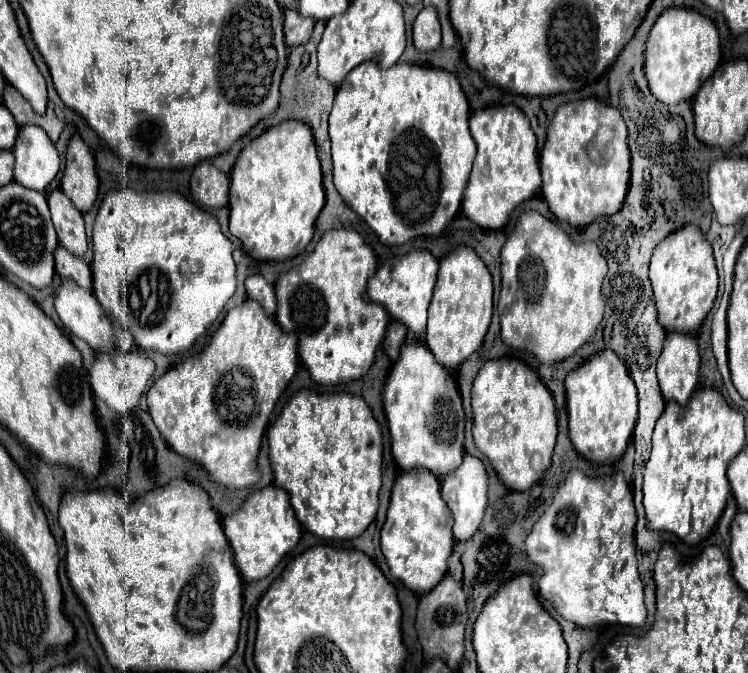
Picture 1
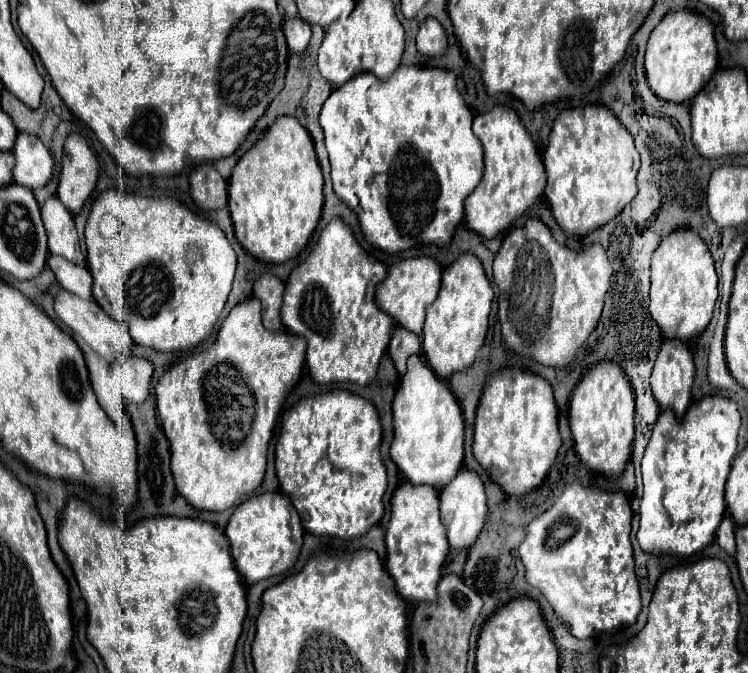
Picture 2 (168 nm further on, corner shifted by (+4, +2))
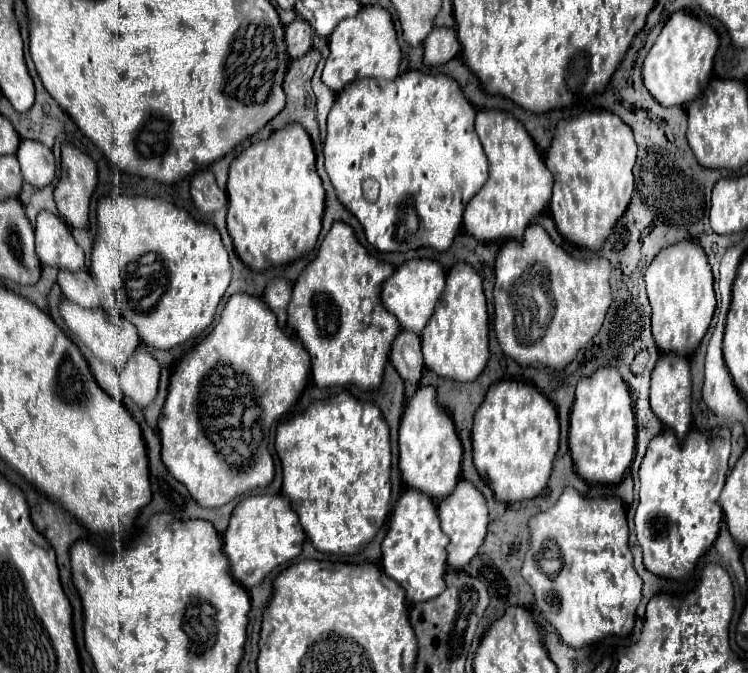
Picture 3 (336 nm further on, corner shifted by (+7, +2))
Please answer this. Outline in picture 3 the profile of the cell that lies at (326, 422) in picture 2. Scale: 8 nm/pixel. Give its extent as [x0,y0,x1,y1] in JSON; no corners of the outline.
[274,392,390,554]

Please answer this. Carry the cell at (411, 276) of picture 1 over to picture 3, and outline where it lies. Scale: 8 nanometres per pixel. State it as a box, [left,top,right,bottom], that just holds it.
[380,260,446,334]

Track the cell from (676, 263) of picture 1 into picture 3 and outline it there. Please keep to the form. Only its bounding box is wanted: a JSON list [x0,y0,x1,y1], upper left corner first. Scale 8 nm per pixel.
[644,240,716,356]

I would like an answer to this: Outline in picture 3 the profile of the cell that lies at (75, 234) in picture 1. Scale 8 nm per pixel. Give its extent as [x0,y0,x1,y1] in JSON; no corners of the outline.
[36,212,84,270]

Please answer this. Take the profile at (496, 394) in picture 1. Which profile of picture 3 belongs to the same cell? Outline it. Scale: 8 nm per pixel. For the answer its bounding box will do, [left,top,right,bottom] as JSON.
[472,380,560,502]

